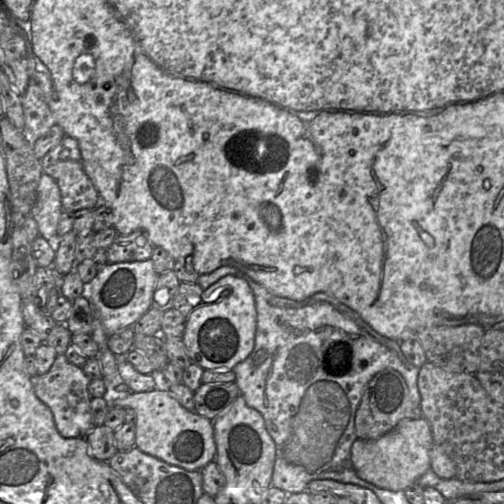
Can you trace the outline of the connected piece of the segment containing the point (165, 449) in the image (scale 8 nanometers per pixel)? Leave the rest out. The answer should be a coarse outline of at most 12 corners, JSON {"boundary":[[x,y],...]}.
{"boundary":[[168,391],[128,393],[135,447],[189,471],[215,460],[213,421]]}

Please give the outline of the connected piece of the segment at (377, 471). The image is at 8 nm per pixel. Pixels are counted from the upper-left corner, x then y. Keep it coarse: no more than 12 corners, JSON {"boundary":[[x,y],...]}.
{"boundary":[[424,417],[357,438],[361,479],[405,491],[431,469]]}

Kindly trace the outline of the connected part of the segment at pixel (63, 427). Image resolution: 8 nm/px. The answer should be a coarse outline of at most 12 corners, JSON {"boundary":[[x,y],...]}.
{"boundary":[[57,354],[33,380],[35,397],[65,438],[95,424],[90,380]]}

